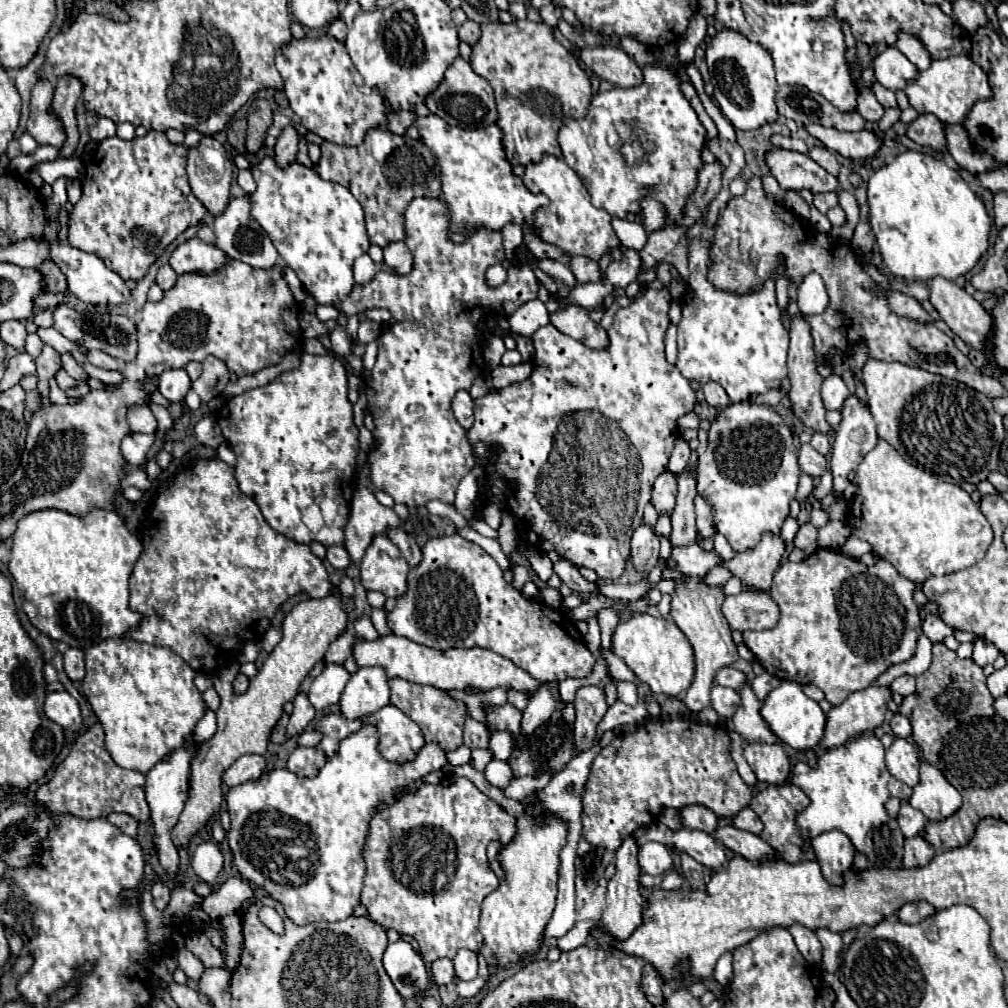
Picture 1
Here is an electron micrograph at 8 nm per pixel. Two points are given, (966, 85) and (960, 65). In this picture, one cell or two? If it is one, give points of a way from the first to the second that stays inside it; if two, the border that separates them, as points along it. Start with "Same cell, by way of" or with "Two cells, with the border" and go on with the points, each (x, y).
Same cell, by way of (958, 76)

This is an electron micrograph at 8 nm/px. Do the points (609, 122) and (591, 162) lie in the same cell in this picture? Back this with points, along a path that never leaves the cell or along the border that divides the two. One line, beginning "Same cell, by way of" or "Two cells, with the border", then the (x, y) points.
Same cell, by way of (601, 135), (595, 162)

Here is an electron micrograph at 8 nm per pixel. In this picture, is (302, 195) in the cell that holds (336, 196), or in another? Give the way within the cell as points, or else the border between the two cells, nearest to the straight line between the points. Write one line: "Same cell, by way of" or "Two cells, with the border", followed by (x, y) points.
Same cell, by way of (319, 200)

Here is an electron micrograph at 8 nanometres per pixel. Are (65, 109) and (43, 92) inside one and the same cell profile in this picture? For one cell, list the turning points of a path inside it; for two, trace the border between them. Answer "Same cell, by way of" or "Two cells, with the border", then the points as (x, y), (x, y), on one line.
Two cells, with the border (55, 92), (53, 96), (52, 111), (62, 120), (62, 125), (64, 125), (64, 129), (66, 132), (65, 145), (61, 149), (59, 149)

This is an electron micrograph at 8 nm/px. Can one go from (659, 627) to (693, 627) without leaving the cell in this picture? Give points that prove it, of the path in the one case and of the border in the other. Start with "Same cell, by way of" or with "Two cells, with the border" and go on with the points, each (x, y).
Two cells, with the border (670, 619), (679, 626), (683, 634), (689, 639), (694, 650), (696, 662), (695, 679), (691, 687), (681, 698)

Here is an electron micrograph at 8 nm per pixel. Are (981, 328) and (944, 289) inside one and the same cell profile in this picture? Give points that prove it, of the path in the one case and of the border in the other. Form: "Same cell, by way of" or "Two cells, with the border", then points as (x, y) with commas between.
Same cell, by way of (976, 325)

